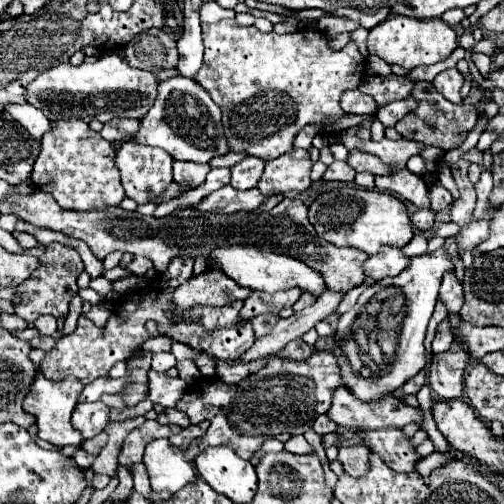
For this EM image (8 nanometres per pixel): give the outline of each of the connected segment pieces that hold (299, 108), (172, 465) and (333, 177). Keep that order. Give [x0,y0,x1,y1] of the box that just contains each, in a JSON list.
[[196,19,366,161],[144,439,196,491],[324,161,356,183]]

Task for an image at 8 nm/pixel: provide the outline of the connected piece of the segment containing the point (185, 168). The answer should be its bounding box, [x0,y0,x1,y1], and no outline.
[174,161,210,189]

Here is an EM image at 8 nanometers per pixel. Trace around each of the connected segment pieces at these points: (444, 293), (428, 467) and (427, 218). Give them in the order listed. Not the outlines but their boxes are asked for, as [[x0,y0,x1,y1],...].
[[440,269,464,313],[414,453,452,479],[412,209,434,233]]

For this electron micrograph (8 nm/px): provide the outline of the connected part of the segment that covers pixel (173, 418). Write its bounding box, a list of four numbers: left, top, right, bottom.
[156,409,190,429]

